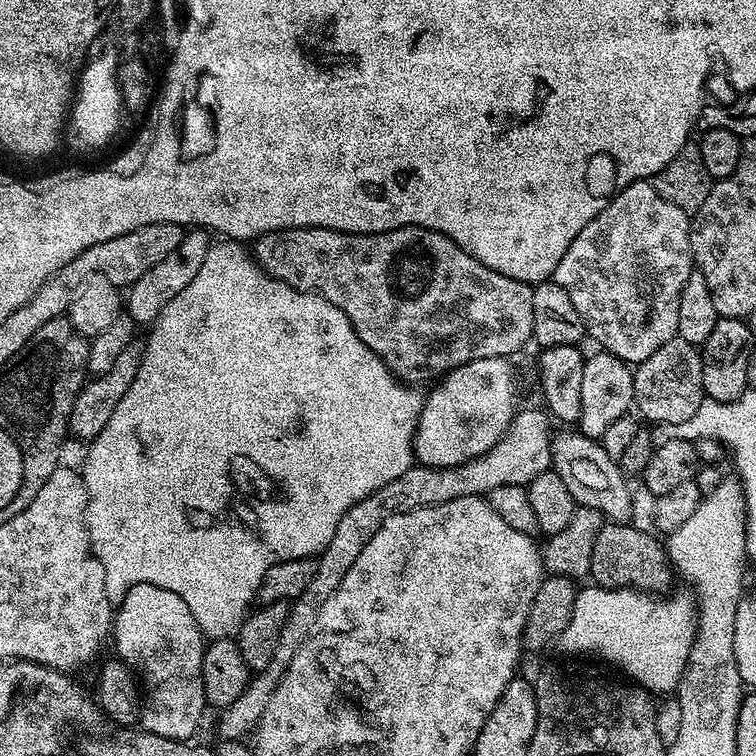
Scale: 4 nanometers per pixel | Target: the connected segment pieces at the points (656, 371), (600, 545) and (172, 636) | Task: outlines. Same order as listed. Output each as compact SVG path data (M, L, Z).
M679 336L672 337L665 346L660 346L654 354L638 364L633 371L632 381L633 405L637 413L657 426L686 422L697 413L698 406L705 399L700 351Z
M605 523L603 530L594 538L591 579L602 588L637 588L639 592L660 594L674 577L668 550L655 540L652 532L643 532L631 523Z
M134 586L115 609L110 640L116 643L115 655L128 665L142 685L139 727L158 734L158 738L191 741L200 728L200 715L206 709L202 690L206 637L198 622L194 622L190 606L178 594L162 590L162 586Z

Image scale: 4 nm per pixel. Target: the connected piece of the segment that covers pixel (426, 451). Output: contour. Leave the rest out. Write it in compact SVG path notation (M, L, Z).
M474 358L457 368L451 368L439 377L436 389L424 396L422 414L412 443L415 463L422 468L453 468L462 466L482 454L486 454L499 442L515 418L520 404L520 384L516 381L516 372L512 369L511 359Z

